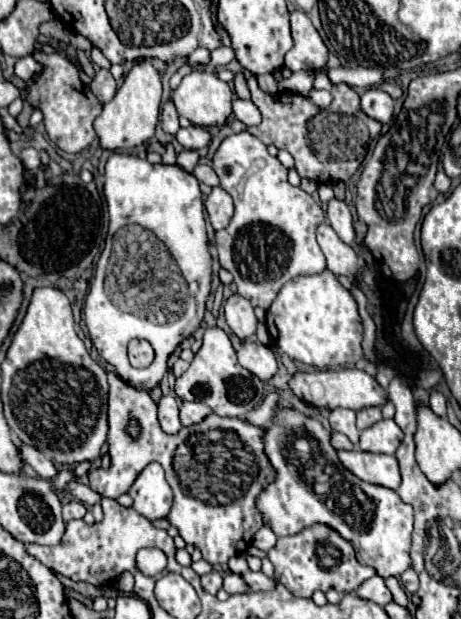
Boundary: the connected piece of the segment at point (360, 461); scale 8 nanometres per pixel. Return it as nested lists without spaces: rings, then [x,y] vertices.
[[[340,450],[338,456],[340,456],[340,462],[360,480],[378,484],[390,490],[398,490],[400,470],[398,470],[398,460],[394,456],[372,454],[362,450],[352,450],[352,452]]]

